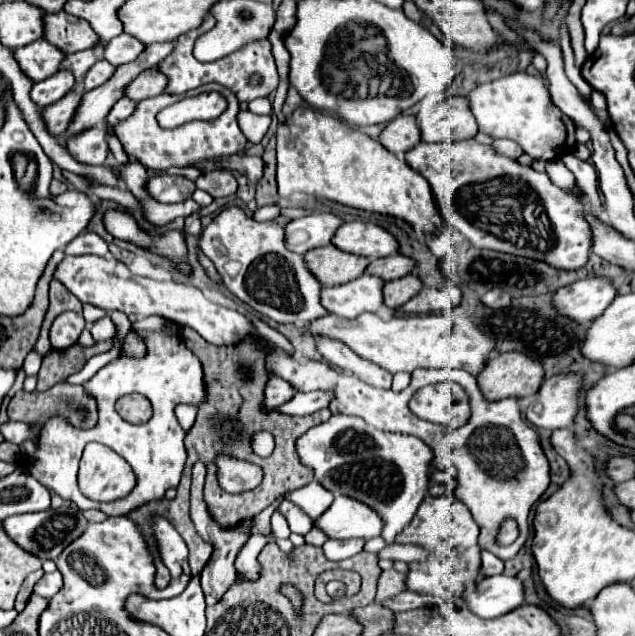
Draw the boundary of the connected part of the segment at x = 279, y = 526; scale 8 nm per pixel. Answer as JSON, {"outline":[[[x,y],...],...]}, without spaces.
{"outline":[[[274,511],[274,515],[272,515],[272,531],[280,539],[288,539],[290,537],[290,527],[286,523],[286,517],[280,511]]]}

